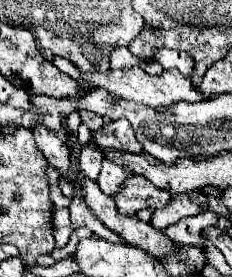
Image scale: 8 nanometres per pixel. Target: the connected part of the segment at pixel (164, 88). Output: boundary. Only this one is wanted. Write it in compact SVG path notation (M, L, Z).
M126 67L126 69L116 69L116 71L104 71L104 73L82 73L82 79L96 85L96 87L104 87L108 89L112 95L120 97L120 99L130 99L136 101L140 105L152 107L152 109L168 109L172 105L176 105L178 101L202 101L202 99L210 99L210 95L202 95L194 89L194 85L190 83L188 77L184 77L178 69L166 69L162 75L152 77L146 71L142 71L140 67Z

